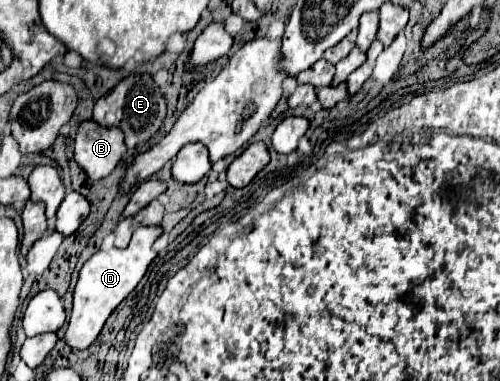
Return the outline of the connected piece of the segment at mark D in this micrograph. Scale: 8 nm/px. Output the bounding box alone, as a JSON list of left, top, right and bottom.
[64,226,162,350]

